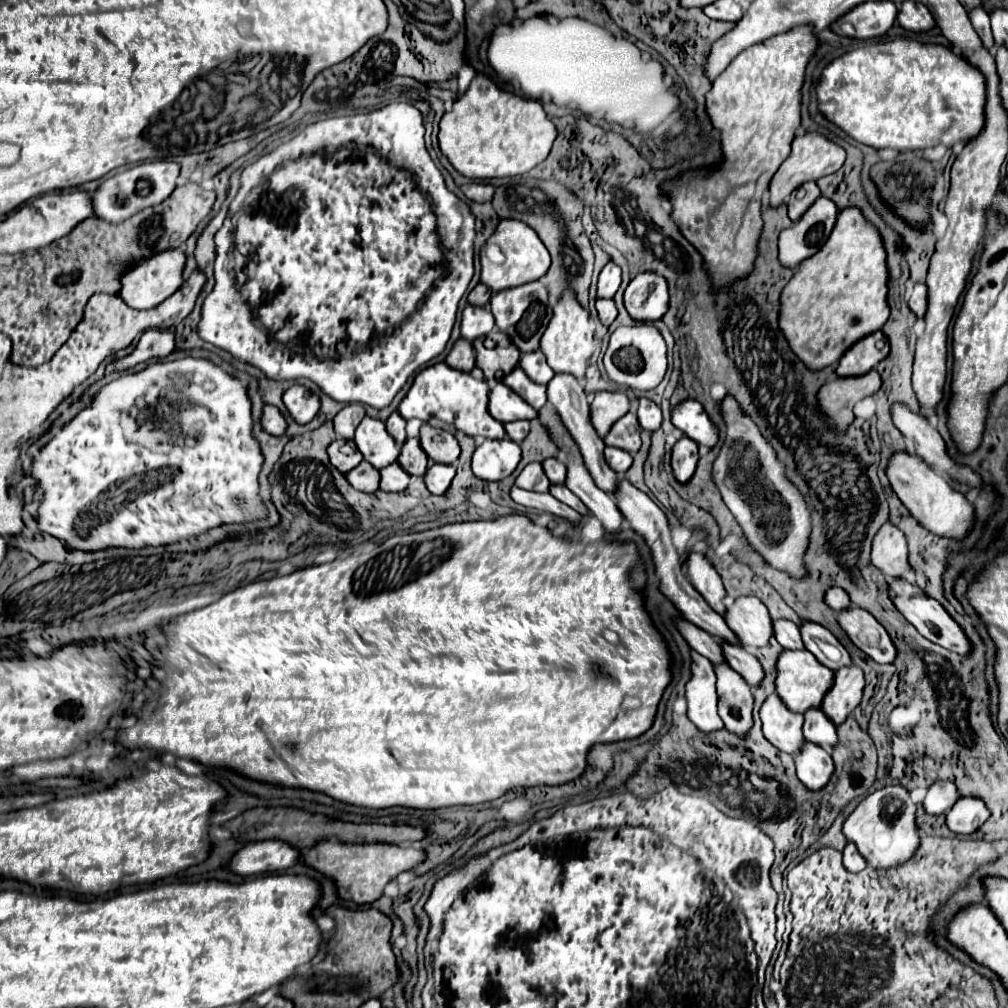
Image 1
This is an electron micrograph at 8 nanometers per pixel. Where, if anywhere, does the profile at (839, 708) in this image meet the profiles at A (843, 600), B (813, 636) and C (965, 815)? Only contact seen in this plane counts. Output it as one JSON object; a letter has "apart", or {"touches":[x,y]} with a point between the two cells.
{"A":"apart","B":{"touches":[842,666]},"C":"apart"}

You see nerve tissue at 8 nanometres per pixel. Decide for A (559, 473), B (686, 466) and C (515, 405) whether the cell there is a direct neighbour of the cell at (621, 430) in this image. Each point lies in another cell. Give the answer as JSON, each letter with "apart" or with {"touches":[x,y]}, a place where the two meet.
{"A":"apart","B":"apart","C":"apart"}

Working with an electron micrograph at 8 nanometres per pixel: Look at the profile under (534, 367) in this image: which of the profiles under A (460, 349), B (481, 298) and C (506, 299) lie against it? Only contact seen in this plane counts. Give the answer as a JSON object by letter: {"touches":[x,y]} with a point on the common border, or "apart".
{"A":"apart","B":"apart","C":{"touches":[529,351]}}

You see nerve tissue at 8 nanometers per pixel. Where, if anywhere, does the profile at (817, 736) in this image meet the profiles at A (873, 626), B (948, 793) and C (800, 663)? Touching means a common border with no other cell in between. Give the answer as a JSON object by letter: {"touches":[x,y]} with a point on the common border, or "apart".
{"A":"apart","B":"apart","C":{"touches":[812,708]}}

